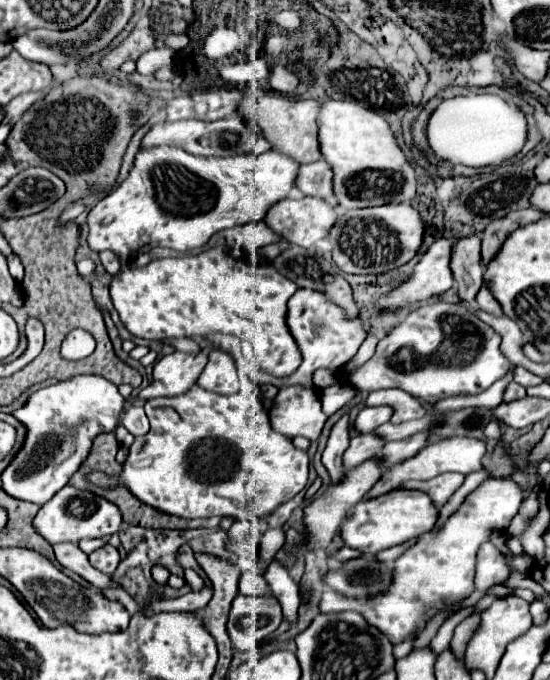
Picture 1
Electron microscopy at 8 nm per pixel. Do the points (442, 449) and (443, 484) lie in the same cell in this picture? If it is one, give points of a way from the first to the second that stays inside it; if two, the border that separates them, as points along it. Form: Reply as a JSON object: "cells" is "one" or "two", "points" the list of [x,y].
{"cells":"two","points":[[402,487],[404,483],[407,483],[407,481],[410,480],[428,481],[439,475],[449,472],[461,473],[466,475]]}

